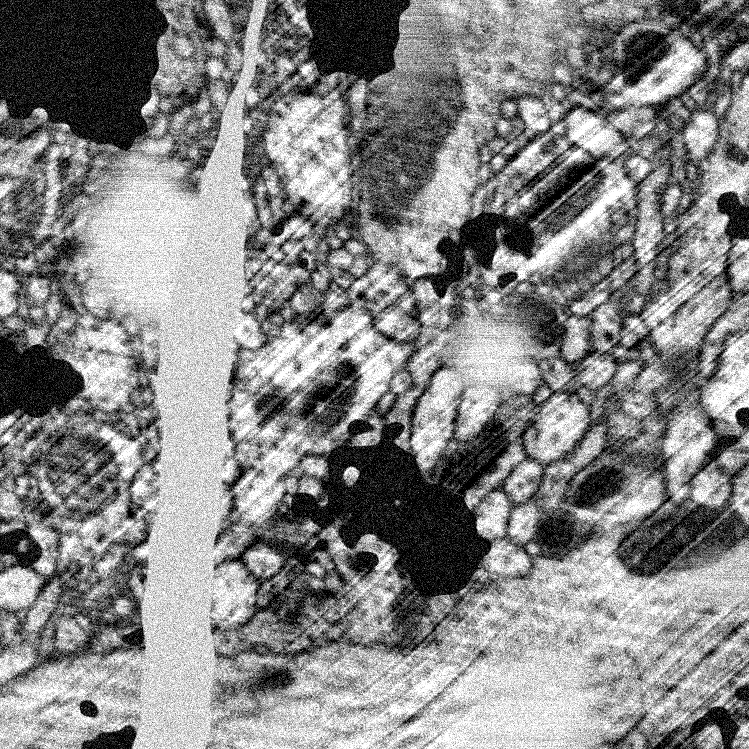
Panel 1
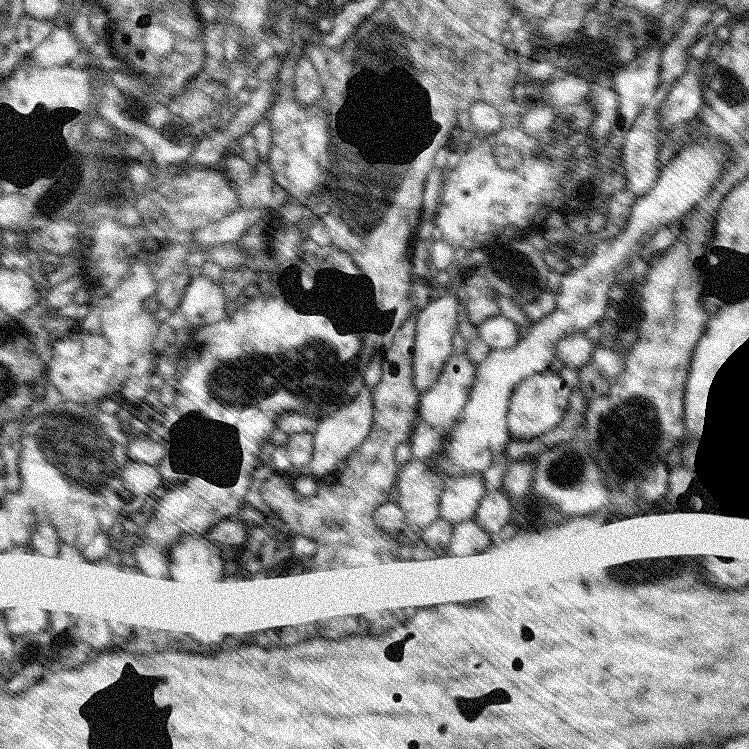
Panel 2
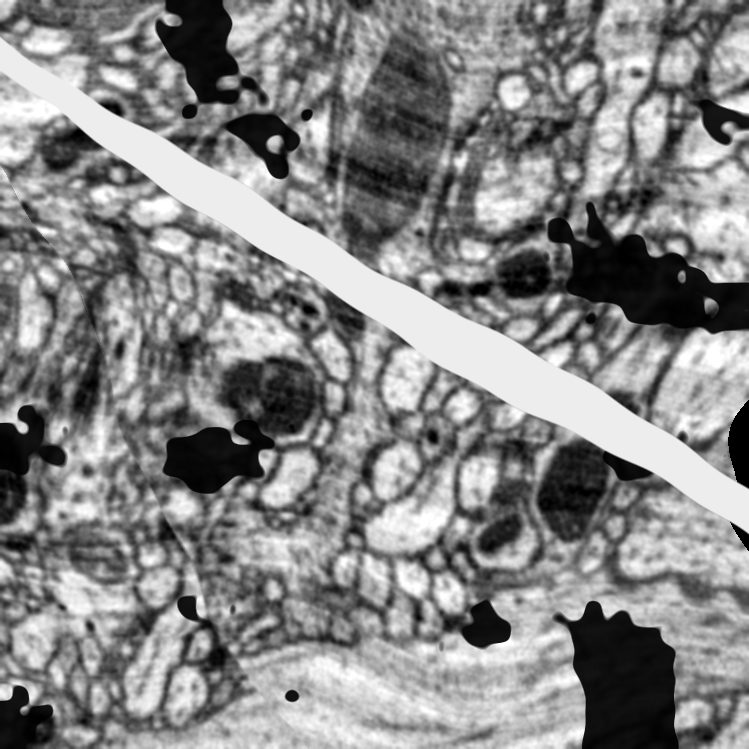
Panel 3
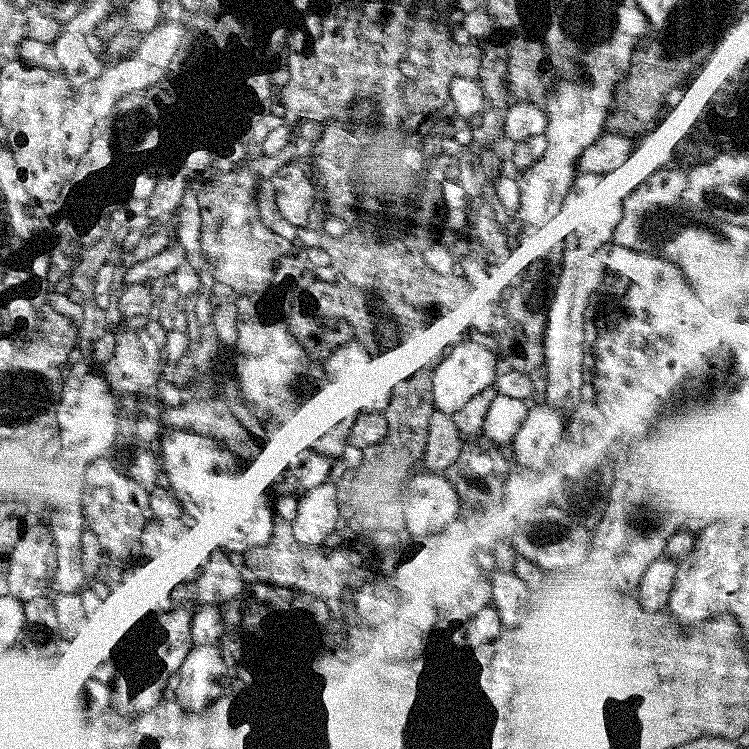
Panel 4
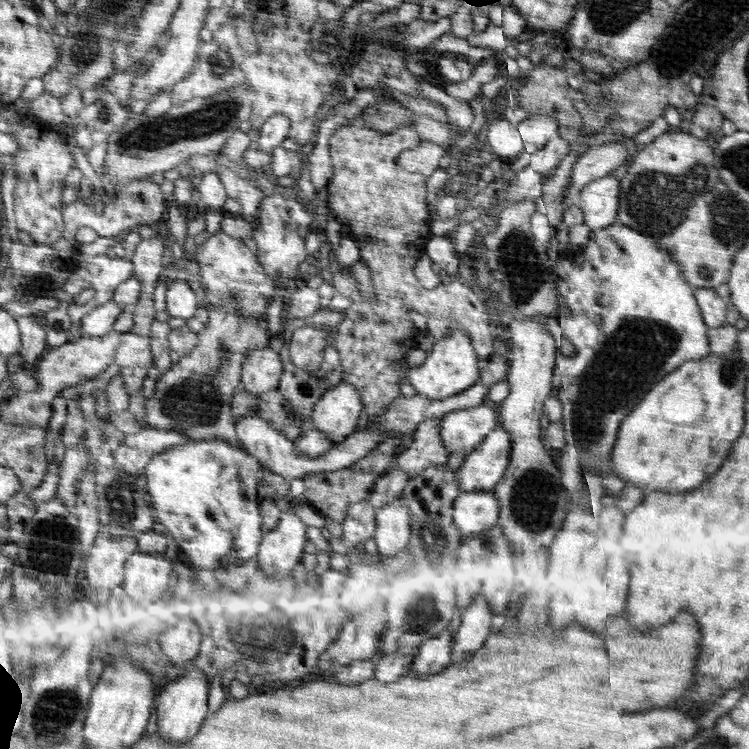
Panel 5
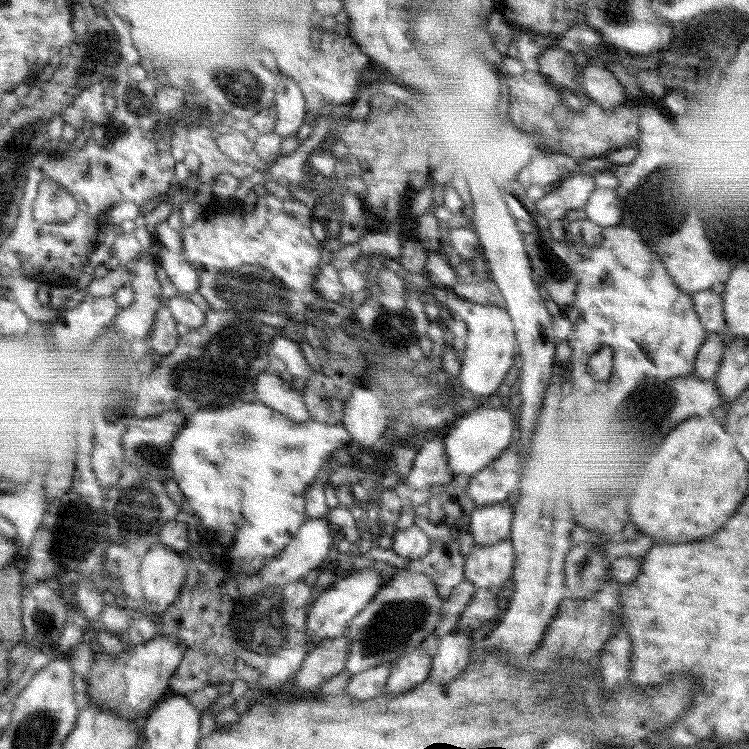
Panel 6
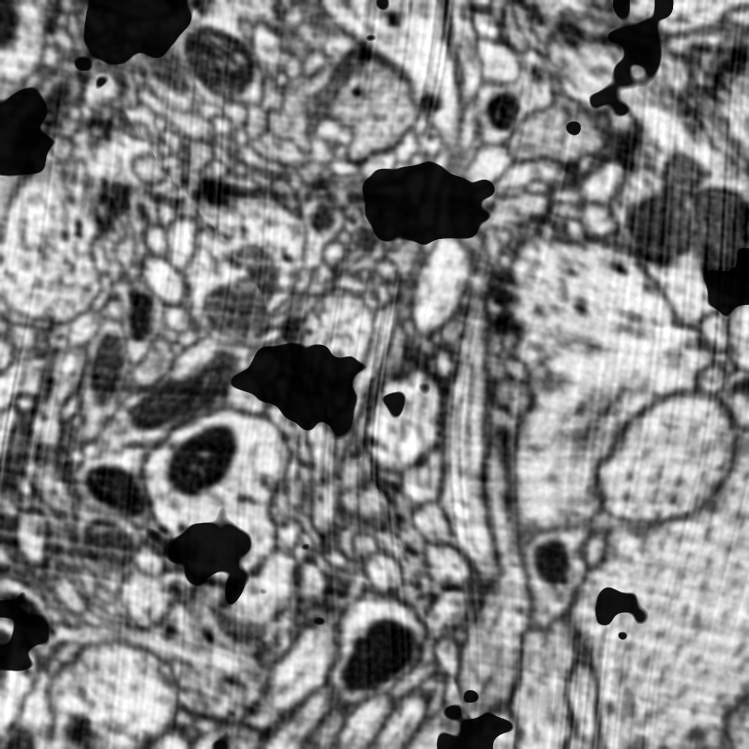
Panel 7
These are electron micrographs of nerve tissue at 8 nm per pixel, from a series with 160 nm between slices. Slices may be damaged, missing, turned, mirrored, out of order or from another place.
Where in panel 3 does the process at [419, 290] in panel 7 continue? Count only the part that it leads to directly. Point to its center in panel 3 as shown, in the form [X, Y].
[411, 368]

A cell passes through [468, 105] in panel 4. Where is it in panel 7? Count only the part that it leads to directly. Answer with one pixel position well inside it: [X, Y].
[500, 63]

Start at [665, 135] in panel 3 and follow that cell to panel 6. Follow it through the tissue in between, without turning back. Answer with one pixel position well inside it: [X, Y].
[603, 209]

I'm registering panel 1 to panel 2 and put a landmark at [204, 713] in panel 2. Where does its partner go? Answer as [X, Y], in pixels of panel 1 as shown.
[217, 722]

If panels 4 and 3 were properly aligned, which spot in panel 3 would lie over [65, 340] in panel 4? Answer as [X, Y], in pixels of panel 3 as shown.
[53, 382]

